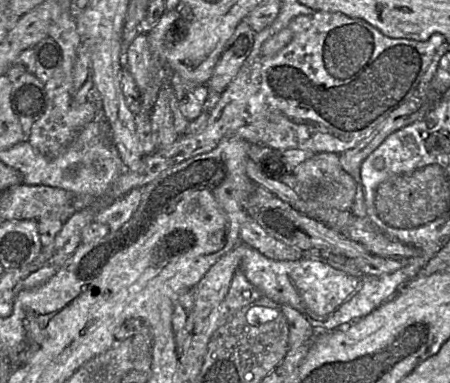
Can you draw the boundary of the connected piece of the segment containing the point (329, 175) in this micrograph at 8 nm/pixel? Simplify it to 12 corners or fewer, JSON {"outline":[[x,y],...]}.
{"outline":[[319,152],[294,170],[301,195],[351,210],[357,181],[339,153]]}

